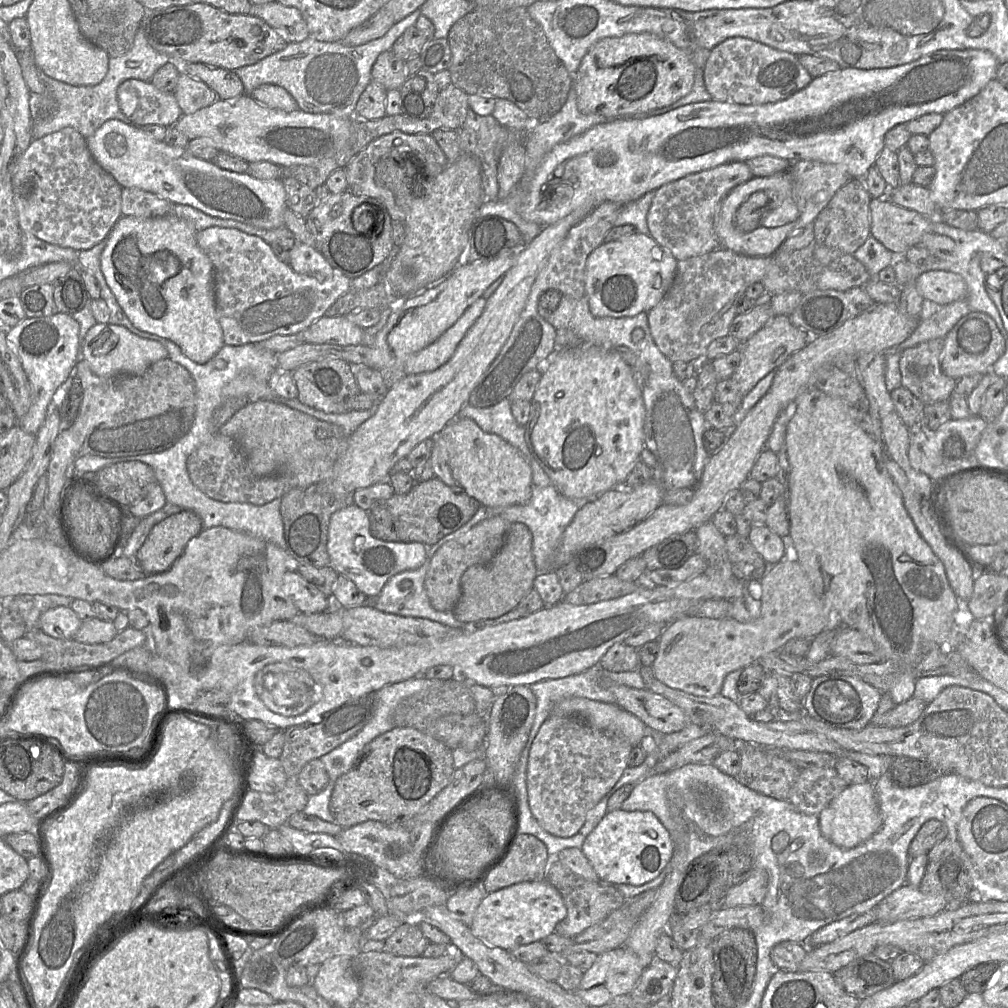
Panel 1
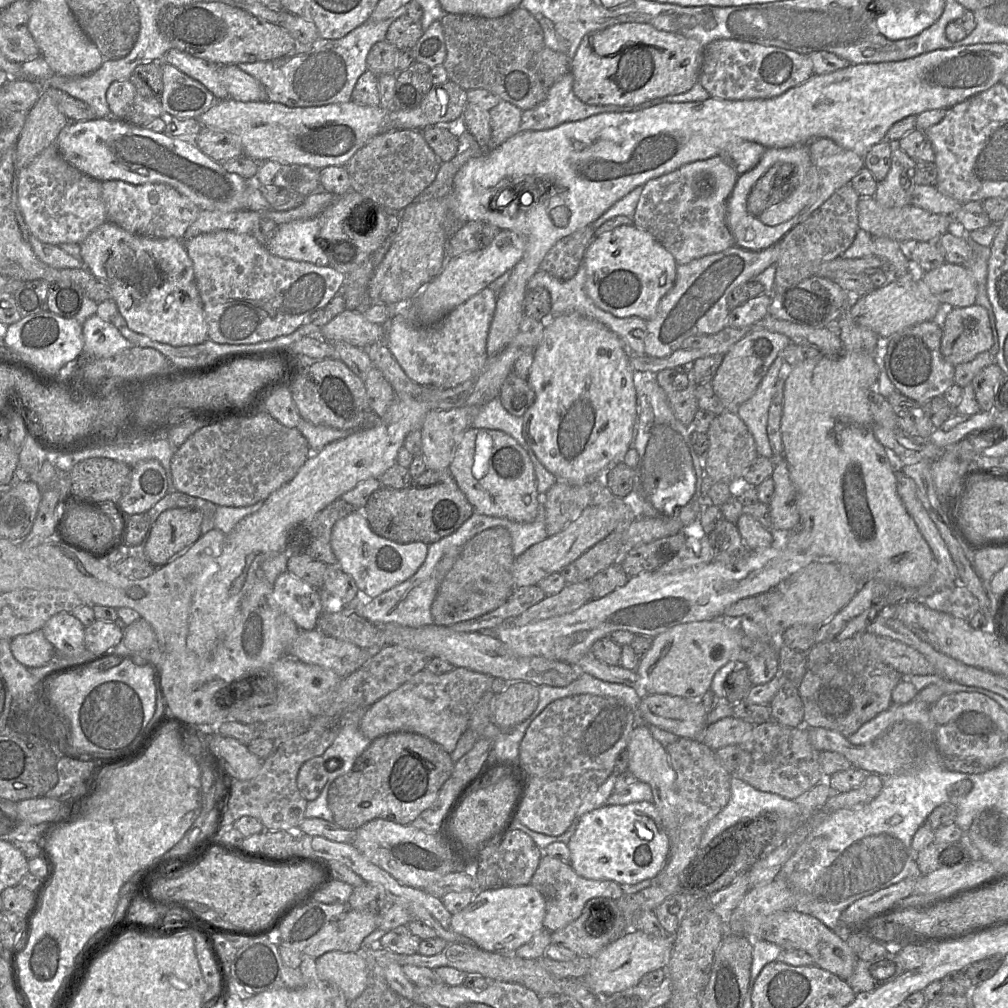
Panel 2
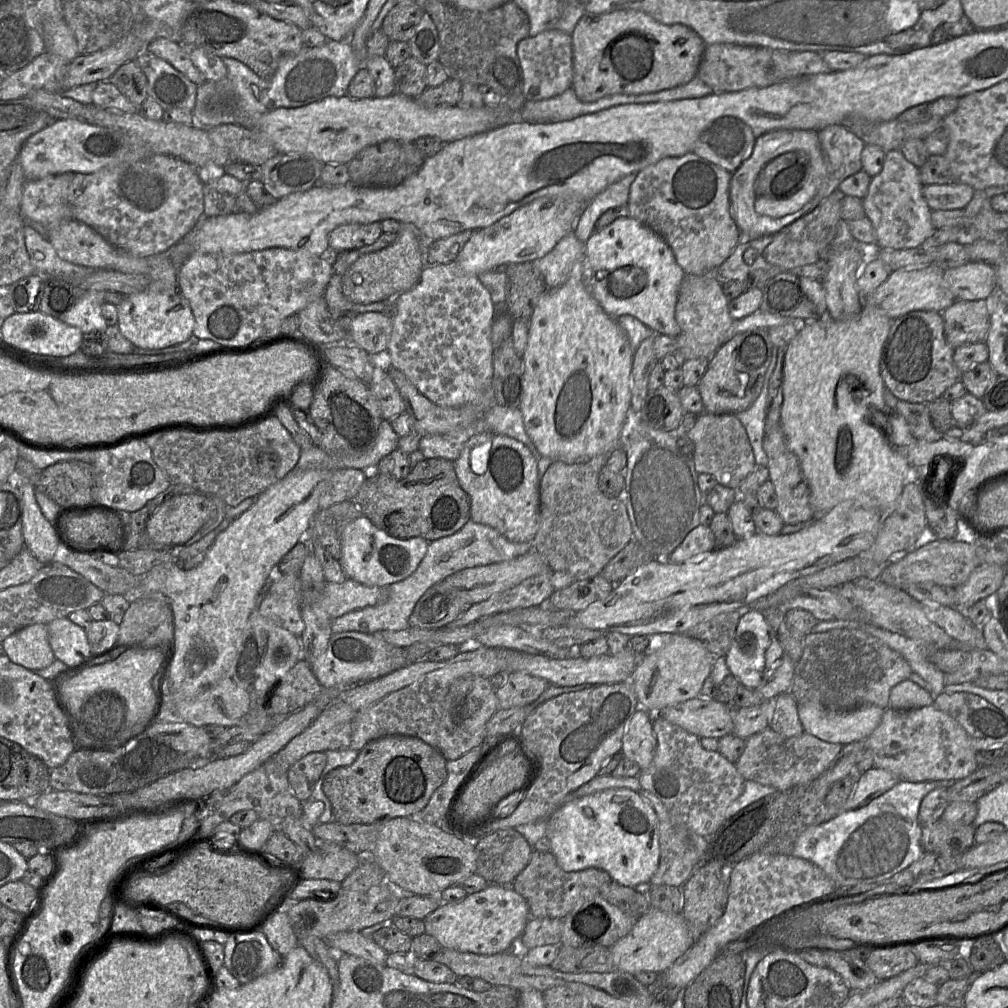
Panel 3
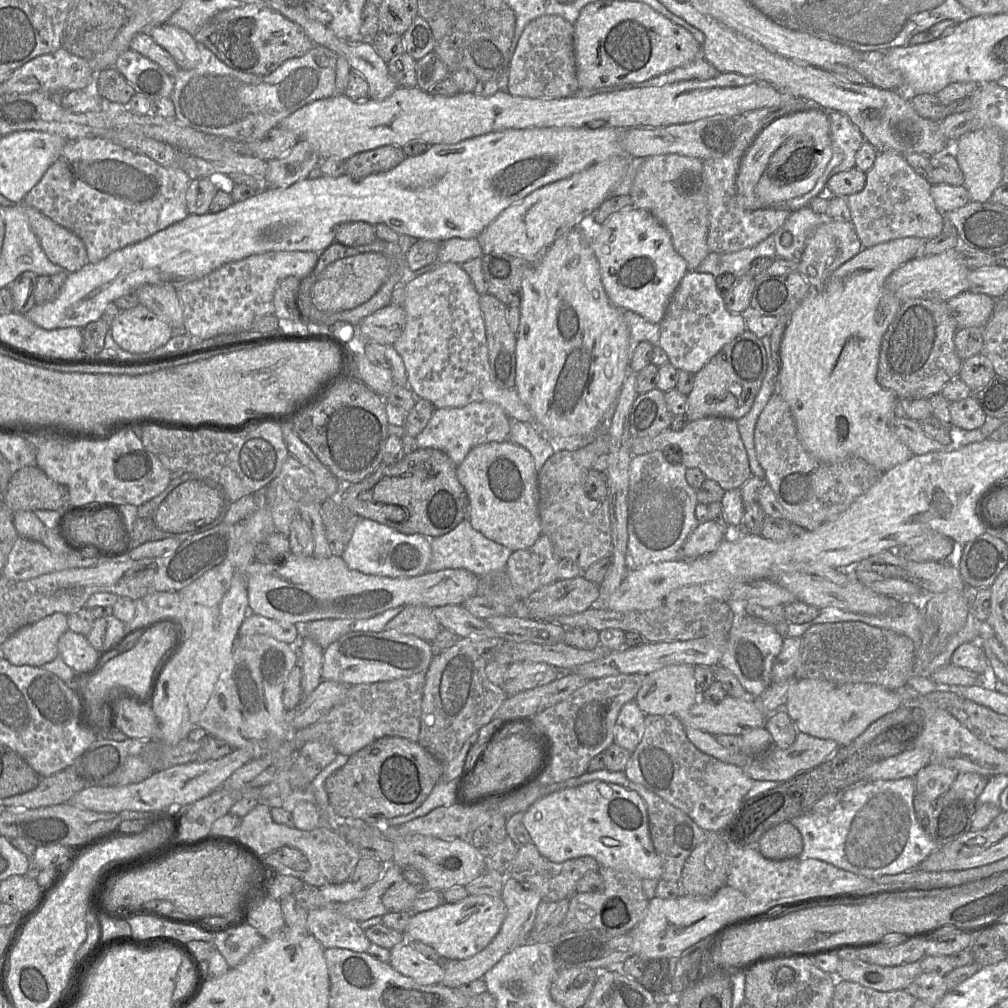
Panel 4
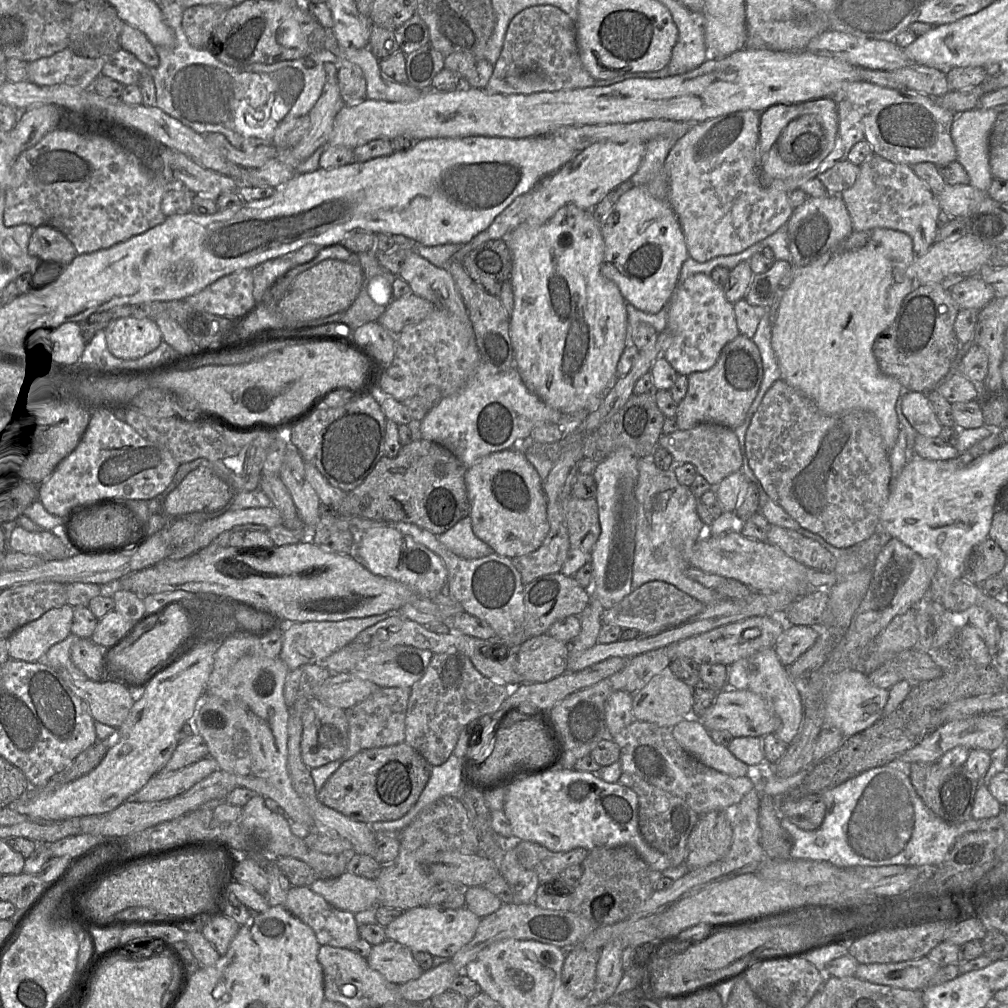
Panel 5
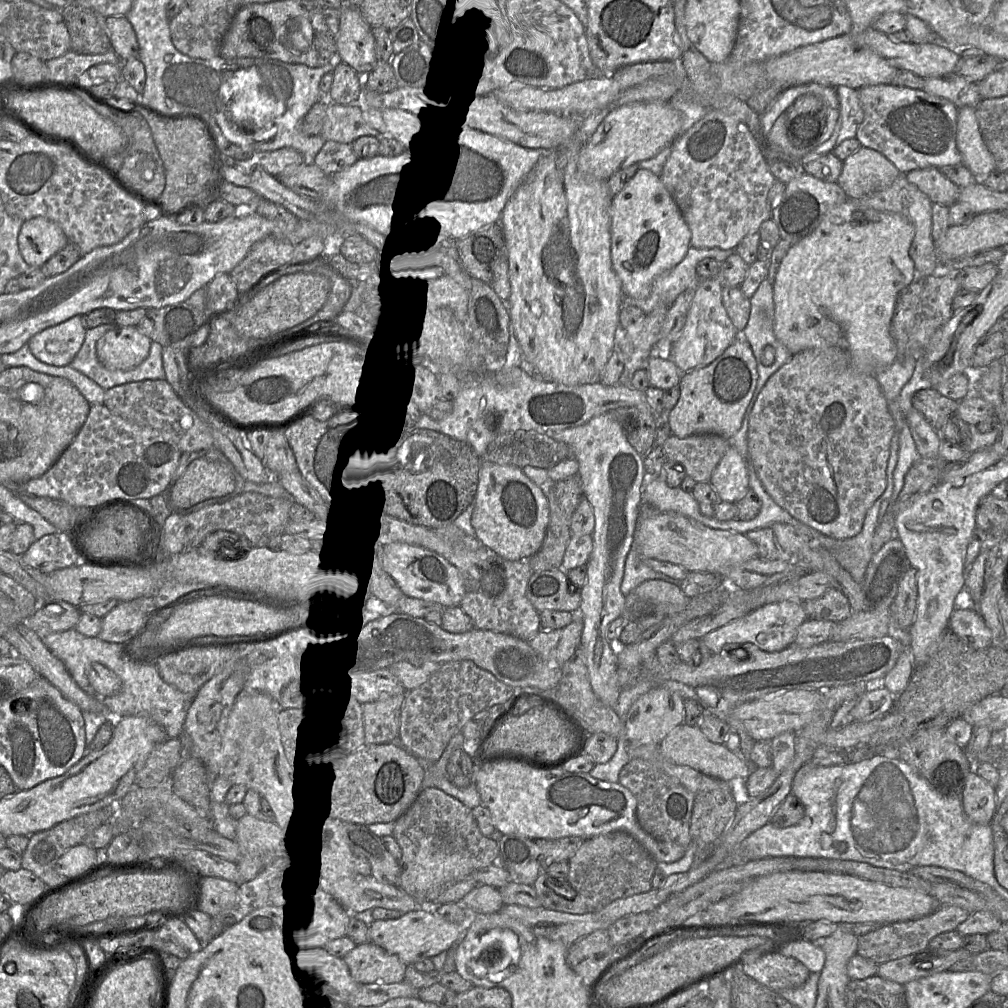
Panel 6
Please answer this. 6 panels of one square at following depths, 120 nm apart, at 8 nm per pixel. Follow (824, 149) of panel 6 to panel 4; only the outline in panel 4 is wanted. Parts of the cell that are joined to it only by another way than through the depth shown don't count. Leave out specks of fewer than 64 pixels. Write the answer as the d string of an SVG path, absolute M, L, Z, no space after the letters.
M830 112L829 122L833 156L814 188L800 197L767 207L781 209L807 207L814 197L826 192L827 181L832 175L856 167L856 153L863 143L866 142L863 134L851 119L842 112Z

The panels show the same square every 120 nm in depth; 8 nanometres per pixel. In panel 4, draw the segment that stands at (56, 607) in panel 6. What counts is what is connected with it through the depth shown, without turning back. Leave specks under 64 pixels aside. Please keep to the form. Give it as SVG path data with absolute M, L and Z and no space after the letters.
M56 612L27 625L1 644L4 658L16 666L41 667L58 655L58 641L67 631L68 615Z

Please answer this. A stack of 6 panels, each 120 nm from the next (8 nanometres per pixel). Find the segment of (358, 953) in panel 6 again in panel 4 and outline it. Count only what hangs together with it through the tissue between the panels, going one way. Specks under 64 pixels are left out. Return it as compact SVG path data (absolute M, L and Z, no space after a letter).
M409 941L390 949L389 964L420 985L441 984L444 977L444 968L437 962L424 960Z

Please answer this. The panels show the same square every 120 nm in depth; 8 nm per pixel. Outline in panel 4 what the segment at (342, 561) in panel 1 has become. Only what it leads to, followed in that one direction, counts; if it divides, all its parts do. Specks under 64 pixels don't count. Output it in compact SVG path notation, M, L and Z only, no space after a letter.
M360 518L342 558L350 569L367 575L397 578L426 573L431 556L431 544L424 535L404 534L386 524Z

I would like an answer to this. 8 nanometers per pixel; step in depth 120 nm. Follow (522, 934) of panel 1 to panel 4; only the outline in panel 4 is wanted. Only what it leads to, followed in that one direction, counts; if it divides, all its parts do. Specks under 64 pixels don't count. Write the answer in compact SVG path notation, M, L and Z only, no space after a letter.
M468 895L460 902L444 902L431 910L413 914L403 933L409 942L421 941L431 946L442 959L463 960L480 953L494 940L506 916L501 897Z

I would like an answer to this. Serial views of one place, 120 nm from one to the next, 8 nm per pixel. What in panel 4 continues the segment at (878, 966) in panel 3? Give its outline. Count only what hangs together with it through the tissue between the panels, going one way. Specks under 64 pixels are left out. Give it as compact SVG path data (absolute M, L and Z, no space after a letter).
M915 938L899 945L859 949L858 959L884 967L921 961L926 956L924 941L923 938Z

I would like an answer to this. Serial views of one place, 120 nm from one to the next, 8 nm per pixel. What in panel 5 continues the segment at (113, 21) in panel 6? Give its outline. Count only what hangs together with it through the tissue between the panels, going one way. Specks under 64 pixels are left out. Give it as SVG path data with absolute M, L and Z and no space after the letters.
M127 23L123 24L120 33L120 48L136 56L150 69L155 69L159 65L155 46L140 30Z

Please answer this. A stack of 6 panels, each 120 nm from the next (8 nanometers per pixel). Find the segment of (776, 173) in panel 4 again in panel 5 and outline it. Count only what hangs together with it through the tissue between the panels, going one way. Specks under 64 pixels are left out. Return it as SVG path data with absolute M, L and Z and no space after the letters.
M805 114L790 121L776 141L780 157L788 164L814 162L825 149L825 132L815 115Z

